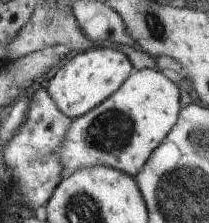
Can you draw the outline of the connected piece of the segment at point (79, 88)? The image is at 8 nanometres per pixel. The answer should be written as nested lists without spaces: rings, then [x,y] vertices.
[[[102,45],[72,56],[45,85],[52,101],[55,101],[62,113],[73,120],[91,112],[107,100],[131,76],[130,73],[130,59],[115,46]]]

